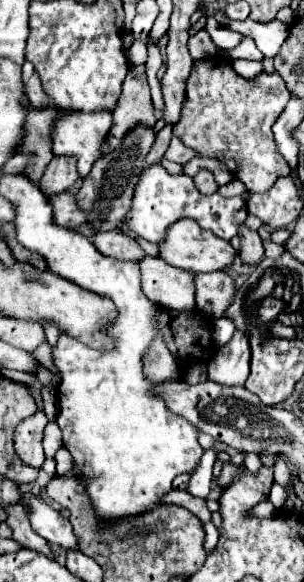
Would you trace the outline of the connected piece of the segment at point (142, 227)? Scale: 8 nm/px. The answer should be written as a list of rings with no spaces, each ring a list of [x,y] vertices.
[[[161,163],[149,165],[139,177],[139,183],[137,183],[133,199],[131,199],[131,209],[125,215],[125,223],[139,237],[143,237],[151,243],[159,243],[165,235],[165,229],[173,221],[183,219],[183,217],[191,217],[199,223],[201,229],[213,231],[217,237],[231,241],[237,235],[239,225],[245,223],[247,203],[241,197],[227,199],[227,197],[221,197],[219,193],[201,195],[199,189],[195,187],[193,177],[189,177],[185,173],[171,175]]]

